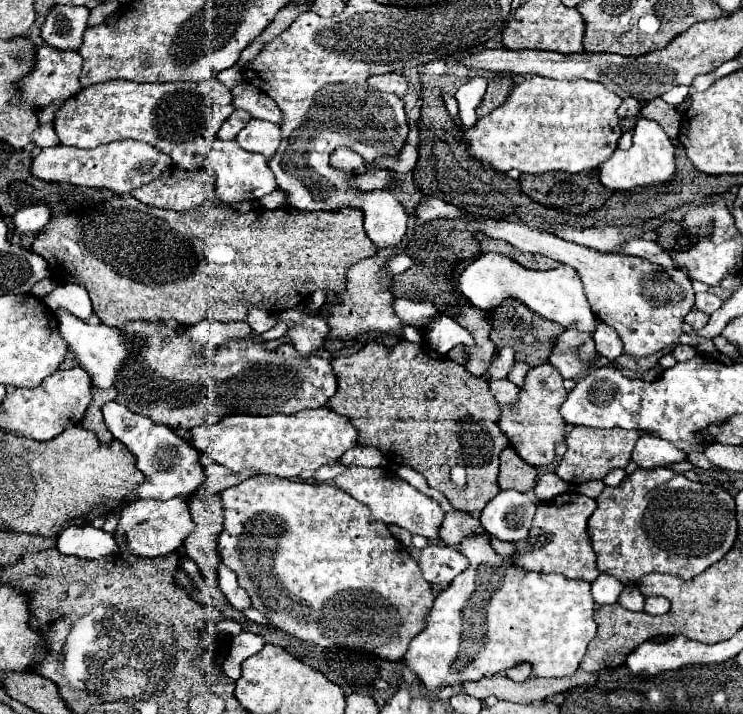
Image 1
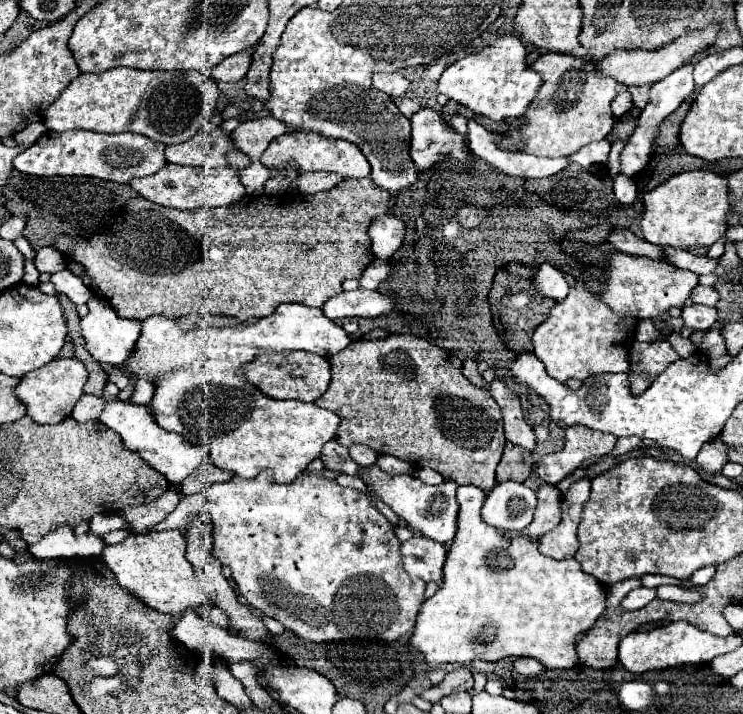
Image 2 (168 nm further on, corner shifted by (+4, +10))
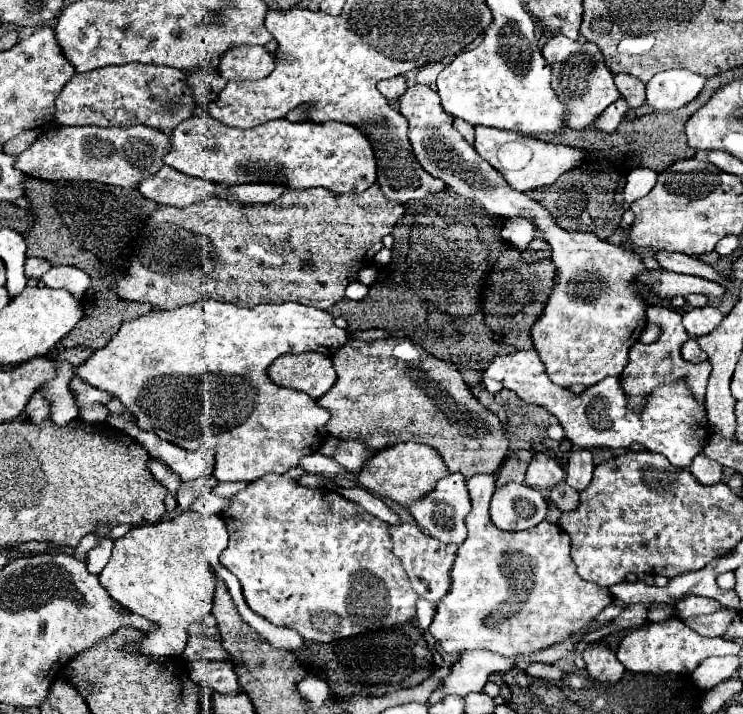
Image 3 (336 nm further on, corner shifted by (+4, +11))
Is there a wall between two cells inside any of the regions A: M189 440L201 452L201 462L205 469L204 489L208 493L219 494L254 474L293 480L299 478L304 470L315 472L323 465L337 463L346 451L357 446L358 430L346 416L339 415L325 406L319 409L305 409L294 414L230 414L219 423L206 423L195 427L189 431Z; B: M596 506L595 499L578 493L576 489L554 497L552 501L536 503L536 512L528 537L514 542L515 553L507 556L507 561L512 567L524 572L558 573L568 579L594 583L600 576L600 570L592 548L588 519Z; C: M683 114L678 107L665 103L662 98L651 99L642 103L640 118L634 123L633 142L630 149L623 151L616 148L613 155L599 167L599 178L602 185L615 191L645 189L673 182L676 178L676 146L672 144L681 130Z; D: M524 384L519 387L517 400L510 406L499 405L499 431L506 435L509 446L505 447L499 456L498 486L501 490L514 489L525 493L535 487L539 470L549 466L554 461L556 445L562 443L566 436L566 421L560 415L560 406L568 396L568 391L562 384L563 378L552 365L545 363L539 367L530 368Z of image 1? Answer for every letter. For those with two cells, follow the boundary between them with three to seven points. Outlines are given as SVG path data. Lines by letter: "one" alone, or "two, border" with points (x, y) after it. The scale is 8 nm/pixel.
A: two, border (201, 454), (209, 455), (233, 472), (249, 468), (255, 473)
B: one
C: two, border (640, 117), (650, 118), (655, 121), (671, 140)
D: two, border (509, 446), (523, 459), (538, 470)

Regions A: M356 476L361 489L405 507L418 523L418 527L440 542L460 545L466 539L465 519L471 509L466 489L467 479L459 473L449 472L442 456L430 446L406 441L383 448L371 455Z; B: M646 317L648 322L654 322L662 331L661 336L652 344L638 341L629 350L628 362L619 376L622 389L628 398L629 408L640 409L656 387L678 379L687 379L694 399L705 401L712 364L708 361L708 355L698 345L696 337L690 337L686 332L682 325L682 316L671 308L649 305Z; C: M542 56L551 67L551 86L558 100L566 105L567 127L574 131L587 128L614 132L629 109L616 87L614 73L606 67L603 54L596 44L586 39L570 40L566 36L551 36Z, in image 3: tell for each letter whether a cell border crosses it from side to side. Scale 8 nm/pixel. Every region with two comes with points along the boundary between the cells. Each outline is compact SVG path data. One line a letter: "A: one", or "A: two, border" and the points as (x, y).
A: two, border (451, 473), (443, 476), (429, 491), (404, 506)
B: two, border (690, 337), (681, 344), (680, 354), (687, 361), (707, 361)
C: two, border (620, 98), (618, 97), (597, 118), (593, 126)

